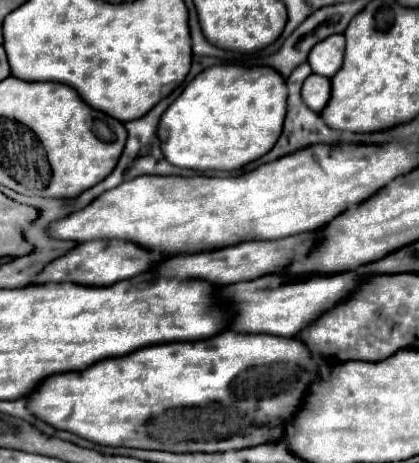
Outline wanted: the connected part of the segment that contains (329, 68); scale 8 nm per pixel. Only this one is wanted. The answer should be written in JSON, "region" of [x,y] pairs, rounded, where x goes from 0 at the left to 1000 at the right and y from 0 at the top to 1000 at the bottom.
{"region":[[[795,73],[766,95],[752,95],[747,108],[737,112],[737,138],[752,160],[761,164],[800,164],[800,156],[819,138],[819,108],[823,108],[823,78],[819,73]]]}

